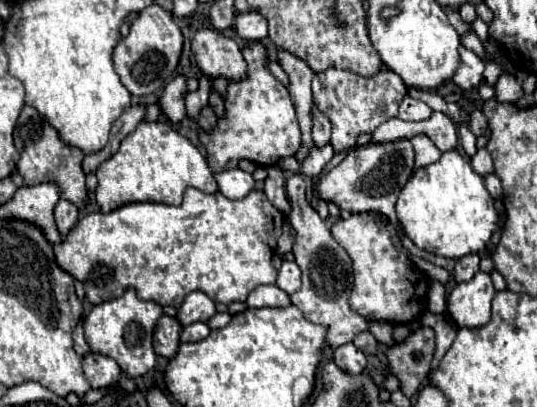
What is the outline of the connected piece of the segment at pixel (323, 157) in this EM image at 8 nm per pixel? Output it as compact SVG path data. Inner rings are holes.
M325 144L325 146L311 146L305 162L297 162L295 156L291 158L283 158L279 160L279 166L289 170L289 172L295 172L295 174L303 174L303 176L309 176L309 178L315 178L317 174L321 174L321 170L329 164L329 160L333 158L333 146L331 144Z

